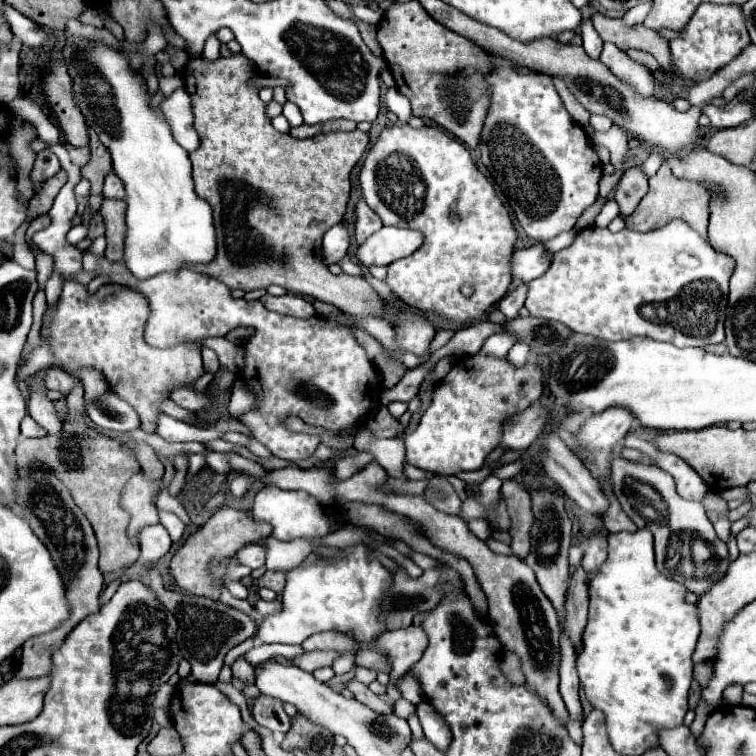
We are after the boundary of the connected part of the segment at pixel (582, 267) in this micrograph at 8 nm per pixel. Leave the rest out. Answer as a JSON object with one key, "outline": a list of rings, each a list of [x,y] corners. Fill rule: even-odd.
{"outline":[[[672,220],[664,228],[658,228],[658,230],[652,230],[652,232],[646,232],[646,234],[634,232],[634,230],[628,230],[628,228],[612,234],[608,228],[590,226],[590,228],[584,228],[584,230],[578,232],[578,238],[574,240],[574,244],[570,248],[564,248],[558,254],[554,254],[554,264],[550,266],[550,270],[546,274],[542,274],[540,278],[530,282],[530,290],[528,290],[528,298],[526,298],[524,306],[536,318],[546,318],[546,320],[562,322],[562,324],[566,324],[574,332],[592,334],[592,336],[596,336],[600,340],[630,340],[634,336],[648,336],[648,338],[654,338],[658,342],[670,342],[670,344],[674,344],[678,348],[718,344],[718,342],[724,340],[724,312],[726,312],[726,304],[728,304],[728,280],[732,276],[732,270],[734,270],[734,260],[730,260],[730,256],[722,256],[720,252],[714,252],[710,242],[702,240],[698,236],[698,232],[694,232],[682,220]],[[698,280],[700,280],[700,294],[698,294],[698,286],[696,286],[696,294],[694,294],[694,290],[692,290],[694,286],[690,286],[690,283],[693,281],[698,282]]]}

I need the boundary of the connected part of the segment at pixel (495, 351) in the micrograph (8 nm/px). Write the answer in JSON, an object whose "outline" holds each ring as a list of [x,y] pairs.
{"outline":[[[498,333],[487,338],[479,353],[496,358],[505,357],[511,347],[516,343],[516,338],[510,333]]]}

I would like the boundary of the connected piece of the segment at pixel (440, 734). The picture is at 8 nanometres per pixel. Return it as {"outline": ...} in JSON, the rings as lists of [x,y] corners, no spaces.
{"outline":[[[420,702],[420,704],[426,704],[424,716],[418,716],[420,724],[424,728],[426,740],[432,742],[440,752],[446,752],[450,746],[450,730],[446,728],[446,722],[440,718],[440,714],[428,702]]]}

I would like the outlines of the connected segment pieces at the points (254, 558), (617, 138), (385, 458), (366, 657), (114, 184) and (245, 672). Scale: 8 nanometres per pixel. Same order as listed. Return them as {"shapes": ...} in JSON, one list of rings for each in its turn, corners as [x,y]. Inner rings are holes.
{"shapes":[[[[250,544],[236,554],[238,562],[248,564],[250,568],[262,568],[266,564],[266,548],[262,544]]],[[[614,126],[614,128],[610,128],[610,130],[604,132],[604,134],[596,134],[594,140],[596,140],[600,146],[606,146],[606,148],[610,150],[610,154],[612,154],[610,162],[612,162],[614,168],[616,168],[616,172],[612,174],[612,182],[618,182],[620,176],[622,176],[622,174],[620,174],[620,168],[622,168],[622,162],[624,162],[626,152],[628,152],[628,132],[622,132],[622,128]]],[[[362,428],[356,436],[356,442],[354,442],[354,448],[356,450],[366,450],[366,452],[372,452],[374,458],[384,466],[384,470],[390,474],[390,476],[396,476],[396,478],[404,478],[402,474],[402,468],[398,466],[398,458],[404,458],[406,454],[406,446],[404,446],[404,440],[400,438],[390,438],[390,440],[384,440],[384,438],[376,438],[372,436],[372,432],[368,428]]],[[[360,650],[356,653],[355,664],[365,668],[385,669],[386,657],[371,650]]],[[[112,172],[106,176],[106,184],[104,184],[104,198],[124,198],[124,184],[122,180]]],[[[238,656],[232,664],[232,672],[236,678],[242,678],[246,682],[254,682],[254,666],[250,662],[246,662],[242,656]]]]}

